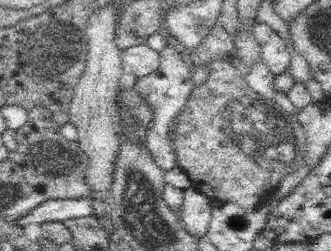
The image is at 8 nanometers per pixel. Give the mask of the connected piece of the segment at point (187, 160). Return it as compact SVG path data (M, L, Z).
M220 59L213 60L212 63L208 64L208 67L211 69L208 80L204 80L204 84L200 86L195 86L188 102L186 102L186 108L180 112L180 116L177 118L178 128L176 128L176 139L174 140L177 165L188 175L191 186L204 193L204 196L212 198L212 202L235 202L243 210L251 210L251 208L256 208L269 201L269 196L278 188L280 181L286 175L294 172L294 169L300 169L300 165L304 163L304 153L306 153L307 146L304 128L300 126L296 113L283 113L274 103L267 99L264 100L257 93L254 93L249 88L246 73L241 67L236 68L226 60Z

